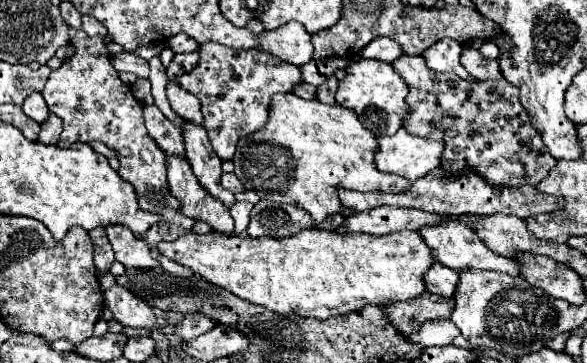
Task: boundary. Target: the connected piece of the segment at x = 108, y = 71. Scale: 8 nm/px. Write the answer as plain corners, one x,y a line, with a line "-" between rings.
78,31
70,43
76,47
74,57
64,61
58,69
54,69
50,73
46,87
42,89
50,113
56,113
64,123
64,131
60,135
58,147
68,149
76,141
82,143
102,141
104,145
114,149
120,159
118,173
124,181
128,181
136,189
136,195
140,199
140,209
150,213
160,213
162,217
162,221
156,223
146,233
146,237
150,239
148,245
152,255
158,257
160,265
174,277
192,277
194,273
188,267
170,261
156,249
156,241
176,241
178,237
186,235
196,221
178,213
180,203
170,195
168,189
166,155
160,153
156,143
148,137
142,117
142,105
136,101
130,87
120,81
118,73
110,65
110,53
106,51
102,37
88,37
84,31

